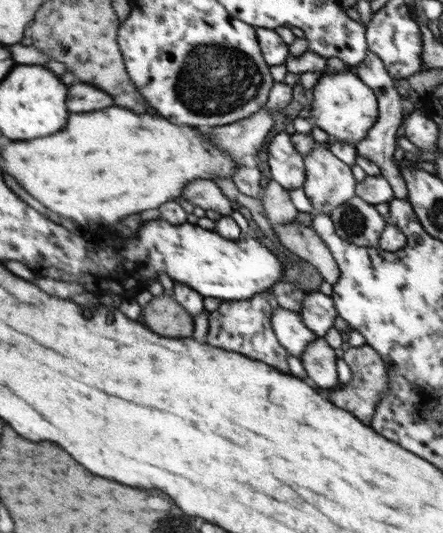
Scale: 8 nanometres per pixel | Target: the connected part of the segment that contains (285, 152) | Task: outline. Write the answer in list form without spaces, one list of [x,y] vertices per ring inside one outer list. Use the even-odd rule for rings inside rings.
[[[285,131],[277,133],[270,140],[266,154],[271,180],[286,190],[302,187],[305,181],[303,156],[289,141],[289,134]]]

